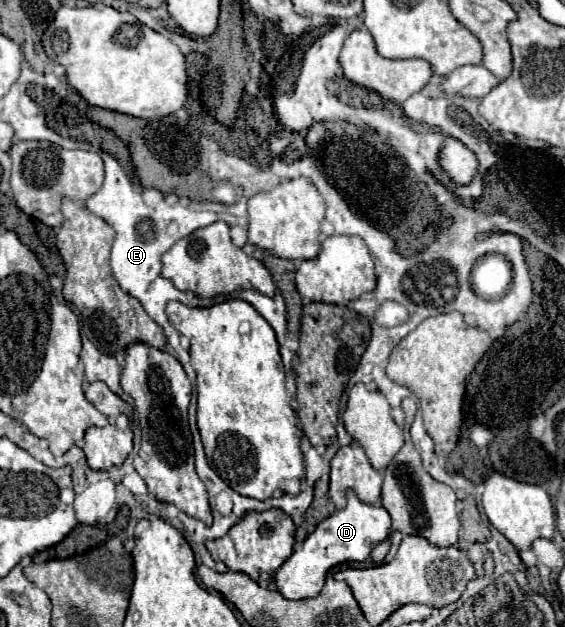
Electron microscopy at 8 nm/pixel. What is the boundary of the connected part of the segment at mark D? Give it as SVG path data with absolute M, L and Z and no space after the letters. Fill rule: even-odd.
M352 490L346 492L346 498L346 508L322 520L316 530L304 540L304 544L296 548L294 554L276 572L276 586L284 598L302 600L318 596L324 586L324 578L332 566L342 562L364 562L370 556L372 548L388 538L390 514L382 506L360 502Z

